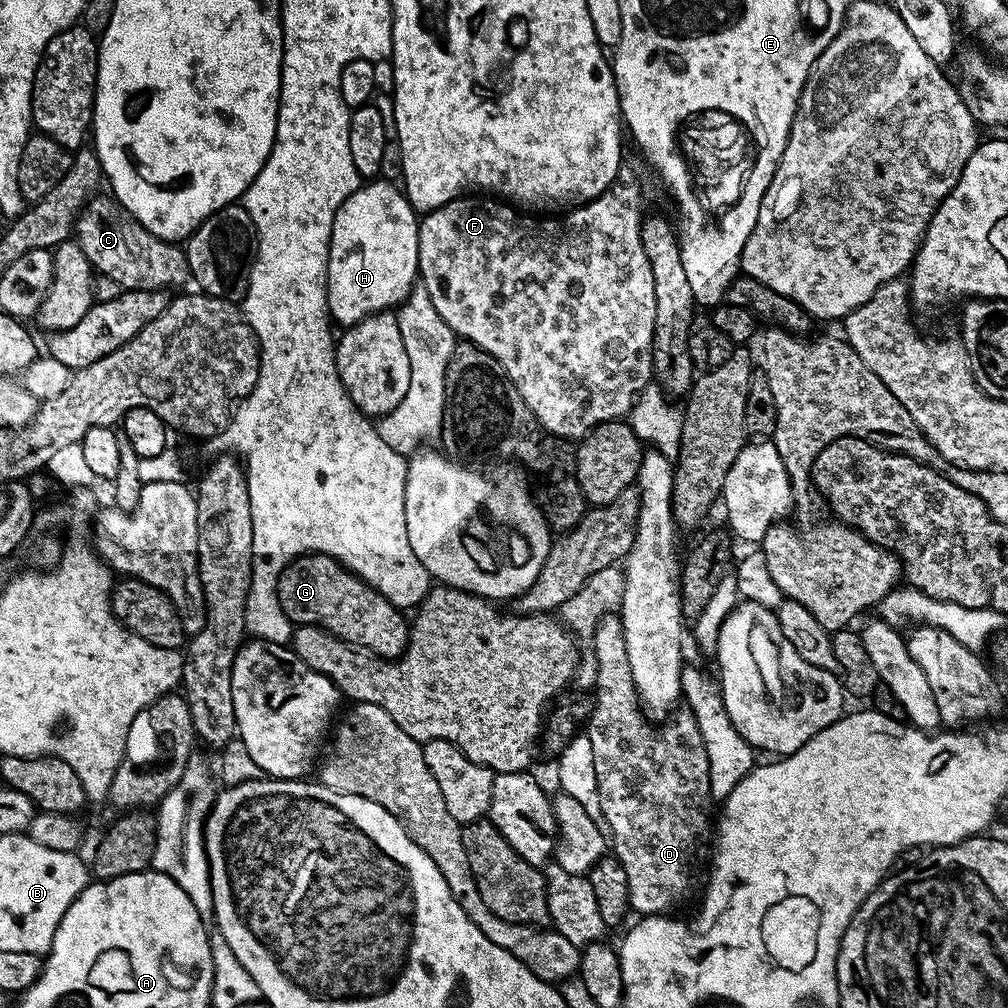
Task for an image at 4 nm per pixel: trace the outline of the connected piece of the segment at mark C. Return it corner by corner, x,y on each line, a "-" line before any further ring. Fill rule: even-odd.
97,194
76,219
74,239
101,276
114,278
124,290
172,290
175,284
189,279
188,257
179,243
163,240
132,219
111,194

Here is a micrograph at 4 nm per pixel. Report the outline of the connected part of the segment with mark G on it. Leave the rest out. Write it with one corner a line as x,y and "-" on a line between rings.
307,552
304,556
291,560
280,571
276,590
278,602
294,626
305,624
324,628
339,640
363,648
365,652
380,656
383,660
398,660
408,649
409,617
401,609
395,608
382,594
378,594
378,590
374,590
374,586
367,584
361,576
356,576
349,568
345,568
343,564
339,564
337,560
326,554

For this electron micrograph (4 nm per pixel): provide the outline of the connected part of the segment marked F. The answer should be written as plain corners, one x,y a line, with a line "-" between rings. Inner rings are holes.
628,162
621,163
620,173
606,191
587,204
565,211
561,220
535,220
515,210
520,211
511,203
497,202
492,198
461,198
452,200
446,206
438,206
433,212
423,213
418,230
418,280
426,294
430,294
430,302
434,302
438,314
442,314
442,322
446,322
446,326
450,326
461,341
478,346
500,363
503,375
511,380
518,394
522,394
526,406
530,406
540,425
557,438
576,442
599,424
627,417
654,376
654,274
650,274
650,262
646,258
646,250
642,250
640,224
644,221
646,209
640,172

